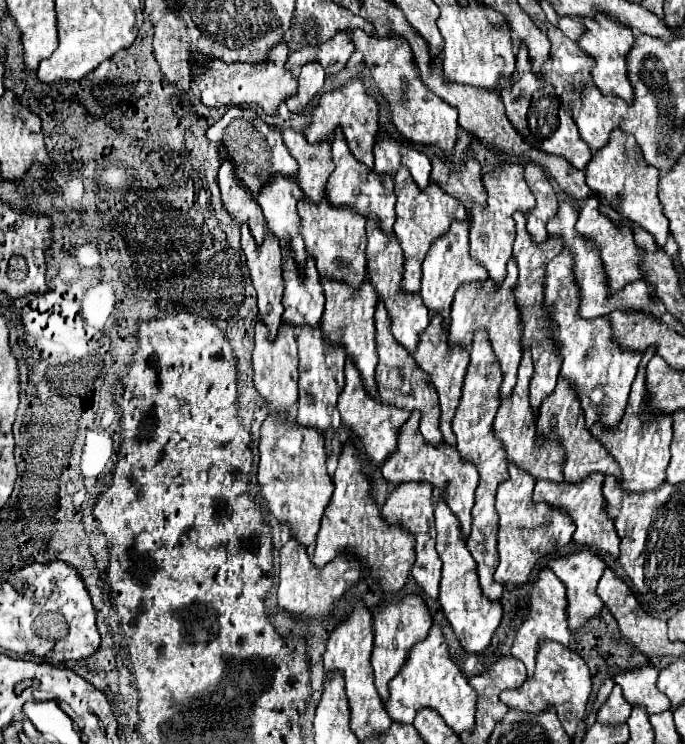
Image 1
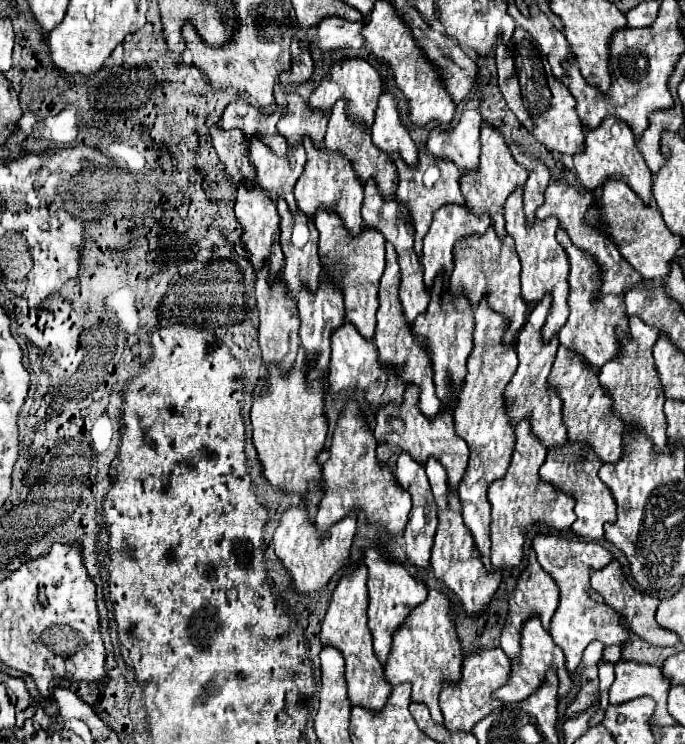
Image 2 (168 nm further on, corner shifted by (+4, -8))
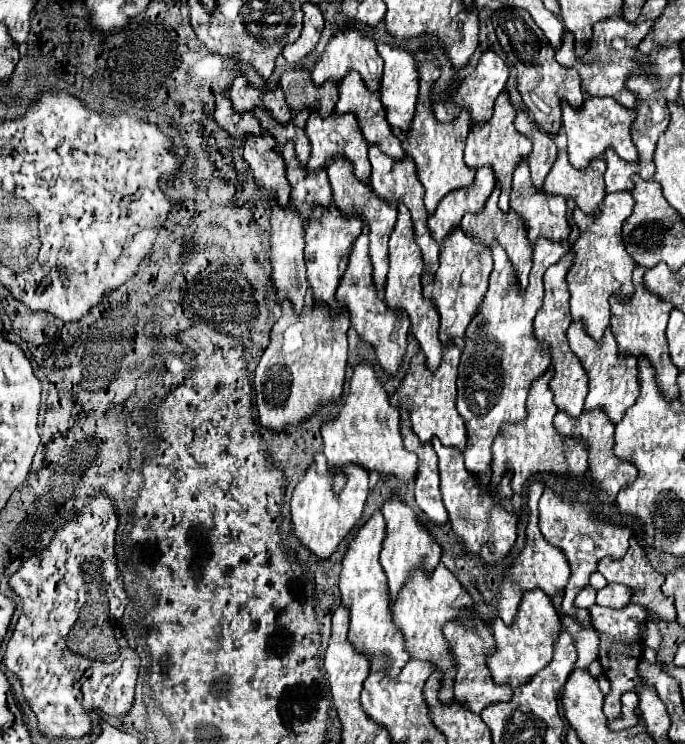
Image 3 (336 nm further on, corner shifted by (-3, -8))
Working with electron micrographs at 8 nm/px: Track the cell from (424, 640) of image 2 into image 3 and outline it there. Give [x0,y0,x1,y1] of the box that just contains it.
[393,563,473,705]

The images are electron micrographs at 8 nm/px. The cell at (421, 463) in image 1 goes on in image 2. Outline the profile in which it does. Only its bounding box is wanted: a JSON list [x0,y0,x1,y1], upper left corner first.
[376,385,468,489]

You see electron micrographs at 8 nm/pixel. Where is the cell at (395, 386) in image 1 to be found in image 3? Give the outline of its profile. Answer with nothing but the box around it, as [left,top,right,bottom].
[385,205,443,371]

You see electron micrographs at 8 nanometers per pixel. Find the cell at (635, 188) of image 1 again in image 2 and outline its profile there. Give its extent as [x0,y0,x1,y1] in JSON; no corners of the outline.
[574,117,652,203]

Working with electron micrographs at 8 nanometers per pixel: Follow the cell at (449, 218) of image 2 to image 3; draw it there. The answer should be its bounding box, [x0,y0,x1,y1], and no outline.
[429,169,493,247]

